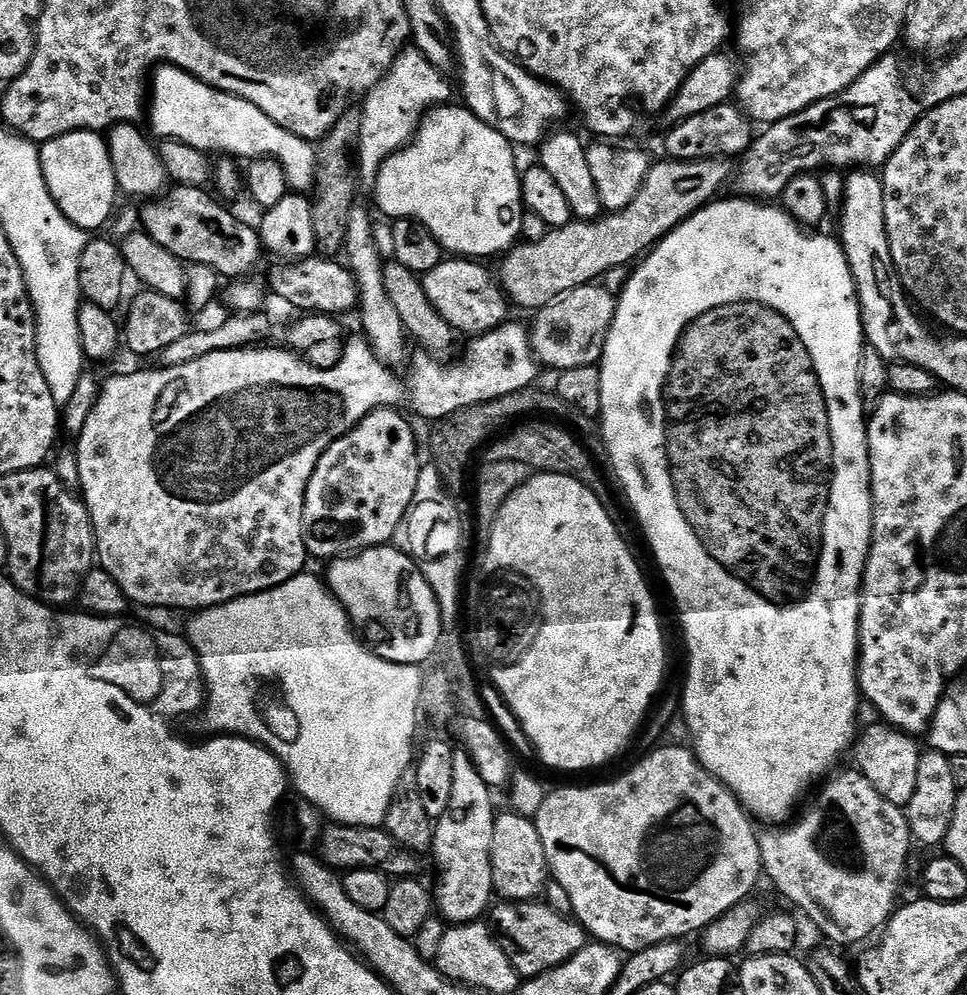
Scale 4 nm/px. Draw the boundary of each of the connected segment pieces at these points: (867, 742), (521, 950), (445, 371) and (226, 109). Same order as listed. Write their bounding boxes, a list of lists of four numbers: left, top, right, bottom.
[[854,722,922,809],[491,899,590,978],[412,323,542,422],[146,64,316,194]]

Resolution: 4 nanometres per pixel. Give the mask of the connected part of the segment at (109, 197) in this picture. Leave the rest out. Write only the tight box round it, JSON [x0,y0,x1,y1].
[39,130,118,234]

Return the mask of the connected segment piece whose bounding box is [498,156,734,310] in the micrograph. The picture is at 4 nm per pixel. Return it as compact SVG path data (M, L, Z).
M719 156L709 160L674 160L664 158L661 164L653 163L649 167L646 178L630 206L620 212L601 215L595 220L576 220L573 223L553 228L541 240L530 240L517 243L508 249L499 261L498 279L509 301L520 308L539 310L546 307L558 294L566 294L566 290L574 290L583 284L599 281L600 276L620 268L623 264L631 265L637 258L656 247L665 234L672 232L688 216L693 216L700 208L704 208L721 195L724 183L734 176L734 164L731 159Z

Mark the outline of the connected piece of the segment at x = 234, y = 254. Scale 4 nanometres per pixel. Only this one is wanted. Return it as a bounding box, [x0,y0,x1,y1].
[140,186,262,278]

